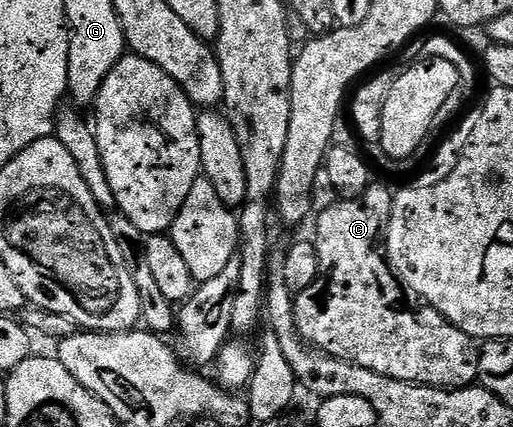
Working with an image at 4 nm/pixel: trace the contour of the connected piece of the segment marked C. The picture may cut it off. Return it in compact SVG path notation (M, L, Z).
M370 184L362 197L337 199L317 217L315 244L319 255L319 275L311 287L296 294L293 302L293 318L297 336L329 357L349 361L352 365L375 371L396 381L407 381L411 385L430 385L433 389L468 389L479 381L479 359L481 349L478 342L455 327L436 309L421 307L416 313L405 309L401 302L403 286L389 267L385 256L385 236L391 223L393 210L392 188Z

